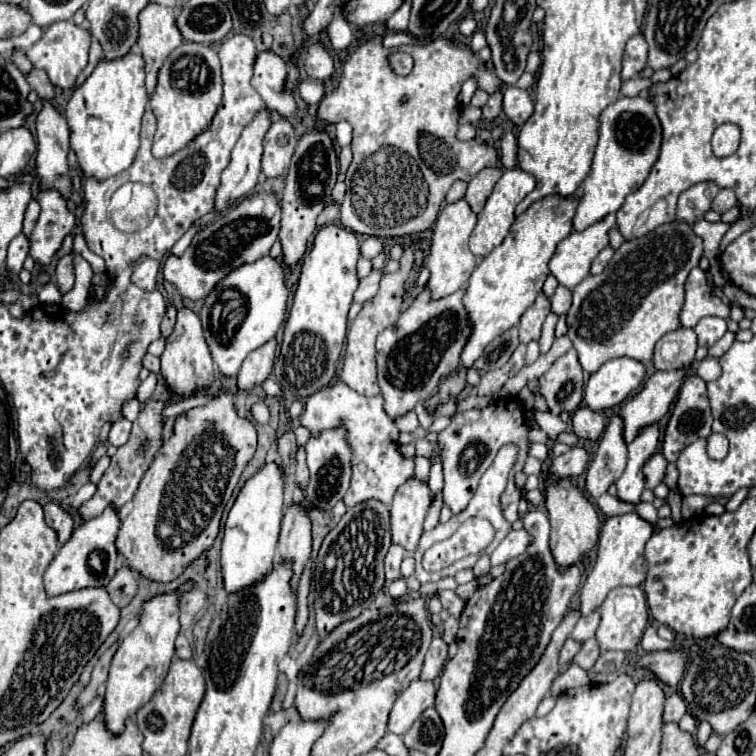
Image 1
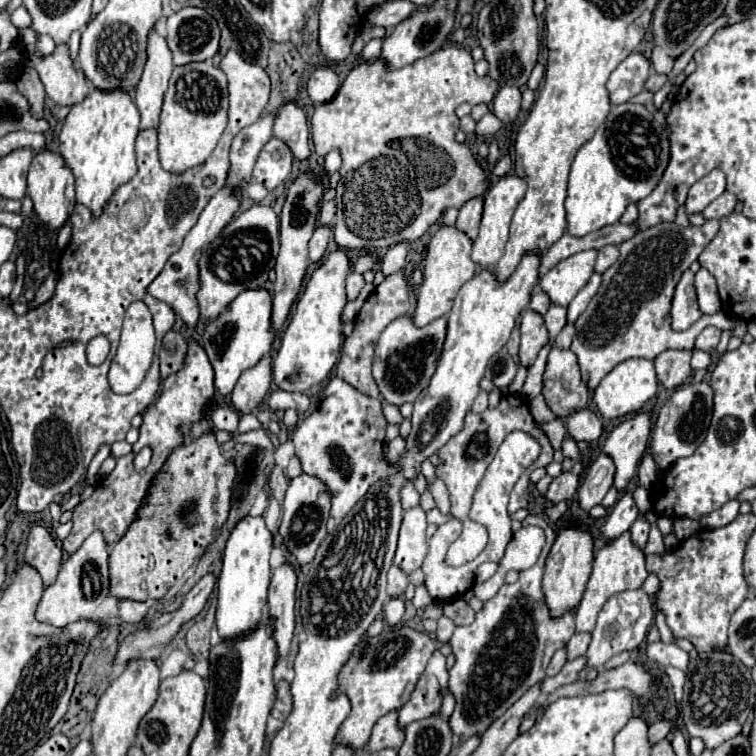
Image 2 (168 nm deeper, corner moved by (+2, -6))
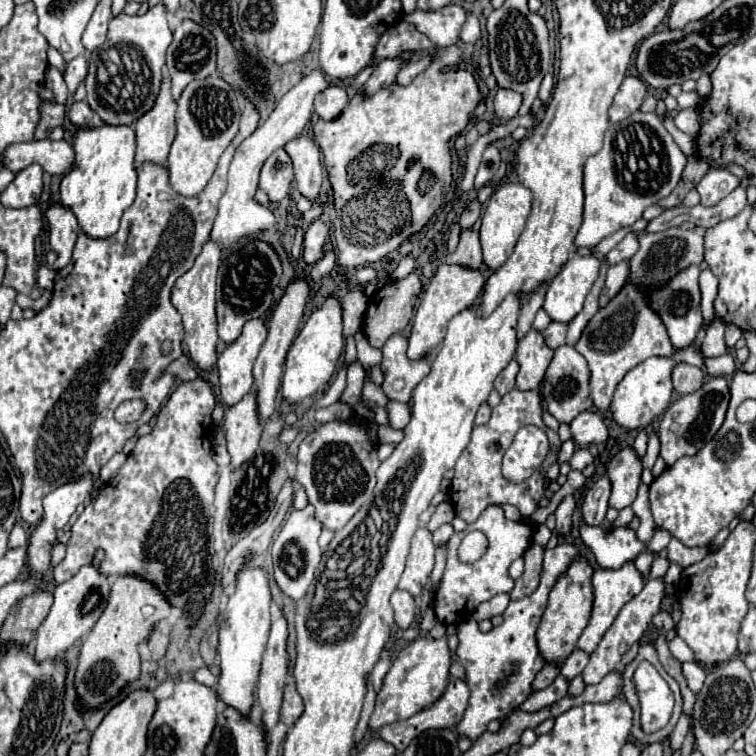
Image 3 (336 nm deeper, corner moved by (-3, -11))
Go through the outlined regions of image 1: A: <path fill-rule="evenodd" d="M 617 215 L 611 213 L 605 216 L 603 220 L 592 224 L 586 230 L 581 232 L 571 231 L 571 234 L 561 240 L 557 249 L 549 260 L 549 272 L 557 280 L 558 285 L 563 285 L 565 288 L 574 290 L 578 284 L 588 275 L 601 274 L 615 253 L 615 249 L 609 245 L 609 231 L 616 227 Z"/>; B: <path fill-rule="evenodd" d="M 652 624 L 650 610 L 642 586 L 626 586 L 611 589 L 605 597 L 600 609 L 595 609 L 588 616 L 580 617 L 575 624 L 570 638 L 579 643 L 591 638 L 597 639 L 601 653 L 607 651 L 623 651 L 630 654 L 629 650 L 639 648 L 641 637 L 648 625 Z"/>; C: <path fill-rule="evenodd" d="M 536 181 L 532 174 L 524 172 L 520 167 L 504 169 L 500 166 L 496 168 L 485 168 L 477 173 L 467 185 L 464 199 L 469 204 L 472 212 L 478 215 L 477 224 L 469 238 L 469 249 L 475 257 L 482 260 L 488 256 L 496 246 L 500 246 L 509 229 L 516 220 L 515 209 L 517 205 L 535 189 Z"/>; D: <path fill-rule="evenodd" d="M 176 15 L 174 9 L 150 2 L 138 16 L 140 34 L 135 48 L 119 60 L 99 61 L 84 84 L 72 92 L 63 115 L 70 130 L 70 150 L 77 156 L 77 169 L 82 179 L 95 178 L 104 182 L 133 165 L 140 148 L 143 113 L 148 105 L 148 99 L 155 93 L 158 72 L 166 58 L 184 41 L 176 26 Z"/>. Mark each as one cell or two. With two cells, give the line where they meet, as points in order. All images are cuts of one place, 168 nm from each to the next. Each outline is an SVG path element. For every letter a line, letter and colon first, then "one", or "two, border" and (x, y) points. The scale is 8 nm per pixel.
A: two, border (609, 246), (607, 245), (592, 260), (589, 269), (590, 274)
B: two, border (600, 609), (598, 623), (594, 637)
C: two, border (503, 170), (494, 183), (478, 215)
D: two, border (135, 47), (143, 61), (144, 85), (148, 98)

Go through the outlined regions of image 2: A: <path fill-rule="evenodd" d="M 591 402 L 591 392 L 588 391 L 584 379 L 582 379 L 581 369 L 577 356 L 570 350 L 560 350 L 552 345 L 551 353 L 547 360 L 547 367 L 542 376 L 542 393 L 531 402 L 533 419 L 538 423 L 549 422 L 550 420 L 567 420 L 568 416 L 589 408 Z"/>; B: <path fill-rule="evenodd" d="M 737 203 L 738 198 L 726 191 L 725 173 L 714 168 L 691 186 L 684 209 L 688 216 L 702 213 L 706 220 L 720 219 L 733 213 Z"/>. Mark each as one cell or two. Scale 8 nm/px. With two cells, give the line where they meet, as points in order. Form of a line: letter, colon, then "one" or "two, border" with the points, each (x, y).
A: two, border (542, 393), (544, 402), (557, 417)
B: two, border (726, 191), (723, 191), (713, 199), (702, 212)

